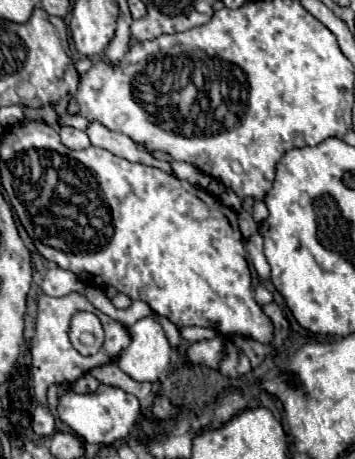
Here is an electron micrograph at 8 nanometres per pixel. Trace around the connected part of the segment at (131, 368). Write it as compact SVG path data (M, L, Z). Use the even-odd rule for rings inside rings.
M141 318L127 328L131 344L119 354L117 366L137 382L157 382L167 370L173 346L155 318Z

